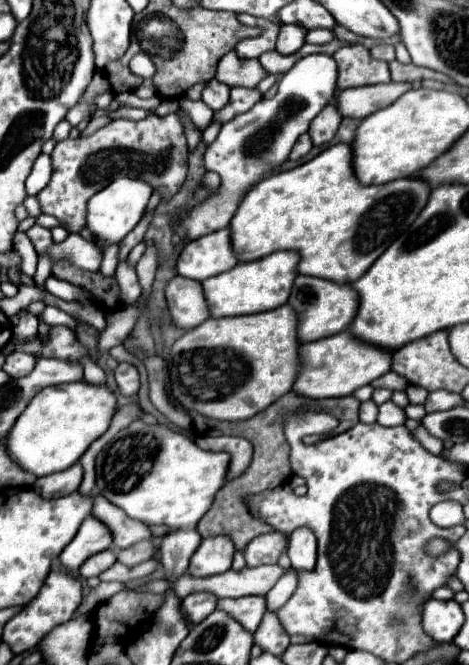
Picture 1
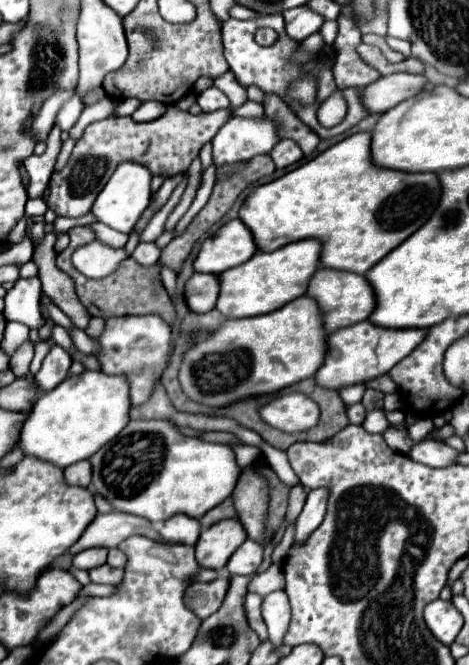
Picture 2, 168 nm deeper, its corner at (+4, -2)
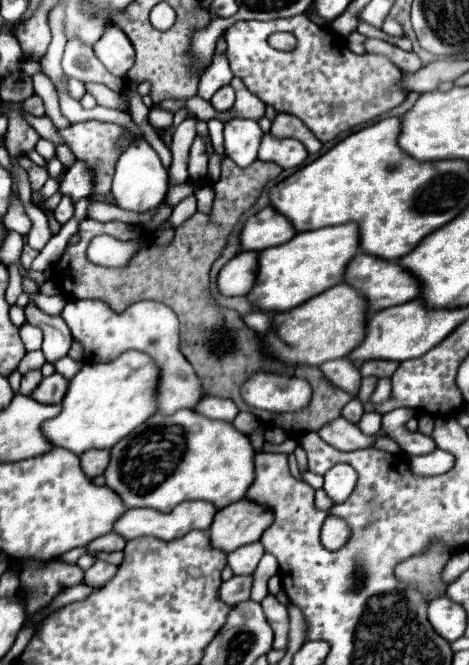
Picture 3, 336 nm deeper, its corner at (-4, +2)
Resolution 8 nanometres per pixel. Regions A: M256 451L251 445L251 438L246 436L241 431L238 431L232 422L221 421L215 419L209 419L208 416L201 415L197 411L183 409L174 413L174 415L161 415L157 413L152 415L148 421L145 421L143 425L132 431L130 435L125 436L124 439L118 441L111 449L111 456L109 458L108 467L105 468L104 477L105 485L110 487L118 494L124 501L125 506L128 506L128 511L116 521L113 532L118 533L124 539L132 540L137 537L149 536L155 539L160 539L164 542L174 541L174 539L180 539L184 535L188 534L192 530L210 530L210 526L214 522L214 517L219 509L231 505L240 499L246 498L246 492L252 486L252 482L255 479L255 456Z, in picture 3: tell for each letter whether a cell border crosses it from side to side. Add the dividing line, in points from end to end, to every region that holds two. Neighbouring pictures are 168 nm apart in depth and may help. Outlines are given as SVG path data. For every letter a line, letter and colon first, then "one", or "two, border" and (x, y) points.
A: two, border (128, 508), (148, 507), (167, 512), (183, 500), (201, 499), (211, 502), (218, 509)

